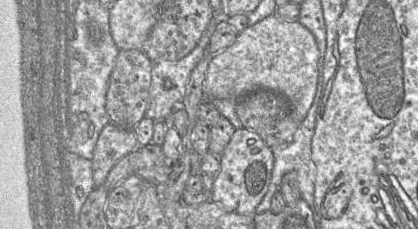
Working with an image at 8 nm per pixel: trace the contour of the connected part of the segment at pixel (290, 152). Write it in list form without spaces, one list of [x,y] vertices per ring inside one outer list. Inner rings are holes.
[[[319,75],[317,92],[313,105],[310,108],[306,118],[301,123],[299,123],[296,132],[292,138],[292,141],[286,147],[271,148],[274,156],[274,165],[271,175],[271,182],[267,193],[265,194],[263,200],[261,201],[261,203],[258,205],[256,209],[256,213],[262,213],[270,210],[271,200],[274,194],[279,191],[279,187],[284,174],[288,172],[296,172],[297,184],[298,184],[300,196],[307,203],[311,212],[316,212],[315,200],[314,200],[314,182],[315,182],[316,168],[312,161],[311,153],[312,153],[312,138],[314,135],[314,130],[316,125],[316,114],[322,94],[322,80],[323,77]]]

